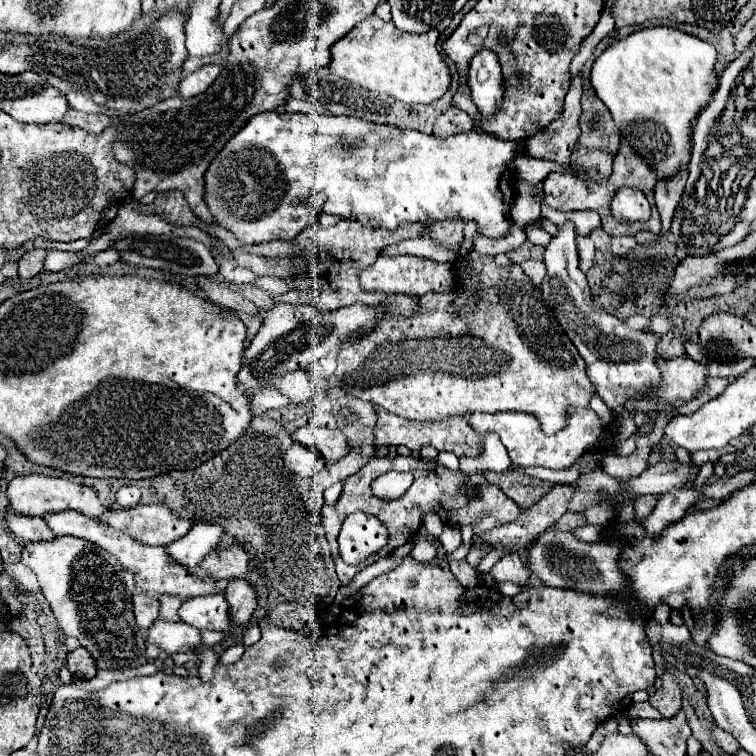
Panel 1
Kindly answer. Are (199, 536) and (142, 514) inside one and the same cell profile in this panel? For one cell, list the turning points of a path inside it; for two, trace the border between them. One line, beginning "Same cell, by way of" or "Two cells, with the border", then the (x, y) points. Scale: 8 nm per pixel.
Two cells, with the border (165, 547), (168, 546), (170, 543), (177, 541), (178, 539), (184, 538), (184, 535), (187, 535), (190, 532), (190, 529), (193, 527), (193, 524)

